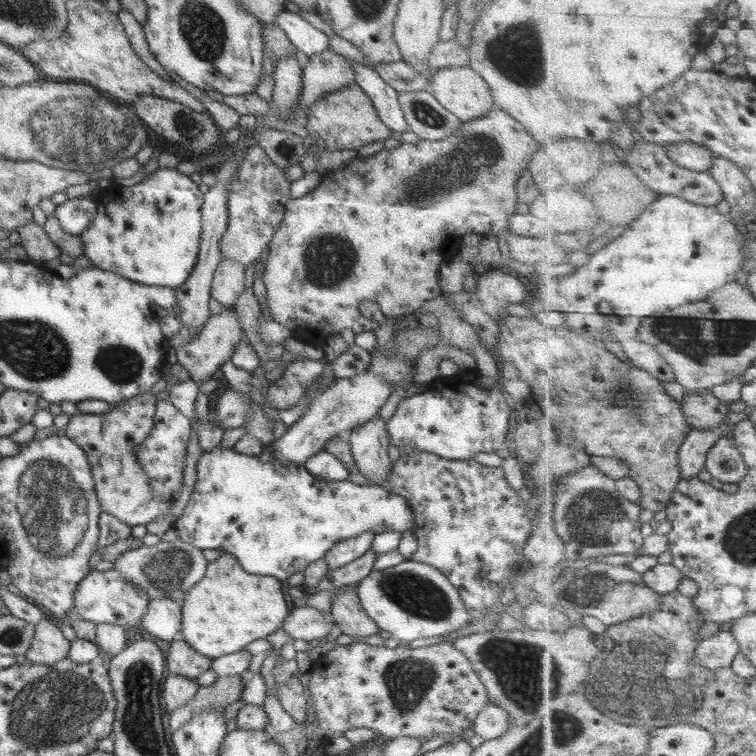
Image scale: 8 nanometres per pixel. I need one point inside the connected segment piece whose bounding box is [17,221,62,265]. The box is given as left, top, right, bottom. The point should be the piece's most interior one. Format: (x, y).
(37, 243)

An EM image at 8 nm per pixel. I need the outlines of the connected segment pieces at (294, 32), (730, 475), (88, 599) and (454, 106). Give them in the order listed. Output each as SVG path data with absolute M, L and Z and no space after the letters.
M283 8L275 22L303 57L330 50L330 36L311 26L300 14Z
M724 437L711 450L707 469L722 483L741 483L749 473L749 464L738 448L737 440Z
M94 569L76 587L73 594L73 607L67 618L75 620L76 617L79 617L96 625L112 623L137 630L140 619L145 615L149 602L147 592L142 590L141 586L132 584L117 570L98 571Z
M469 66L433 70L428 84L428 92L462 122L482 118L494 108L489 86Z

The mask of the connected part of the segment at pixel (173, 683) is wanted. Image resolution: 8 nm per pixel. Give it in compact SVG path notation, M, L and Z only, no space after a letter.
M166 674L162 684L162 700L166 702L166 710L187 705L197 695L199 685L197 679L177 674Z

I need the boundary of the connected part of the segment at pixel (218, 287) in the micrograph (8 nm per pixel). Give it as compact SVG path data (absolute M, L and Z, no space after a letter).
M224 258L214 272L210 296L224 308L234 306L246 288L244 283L245 269L246 266Z

